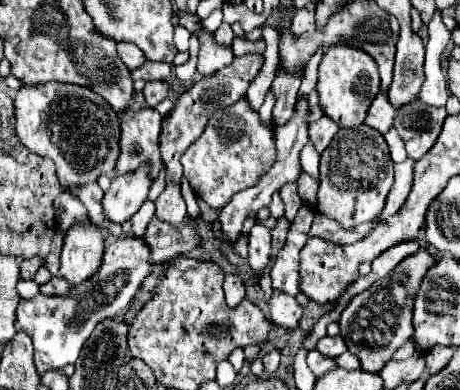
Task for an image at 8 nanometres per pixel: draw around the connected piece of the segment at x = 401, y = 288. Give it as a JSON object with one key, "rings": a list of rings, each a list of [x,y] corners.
{"rings":[[[419,249],[415,255],[403,259],[391,273],[389,279],[383,283],[373,283],[367,291],[355,295],[349,305],[343,309],[339,317],[339,329],[341,337],[345,339],[345,345],[349,351],[359,359],[361,369],[367,373],[379,373],[383,365],[391,359],[391,355],[407,341],[411,339],[413,325],[411,325],[411,303],[415,299],[415,293],[421,285],[423,273],[435,263],[433,255],[427,249]]]}

